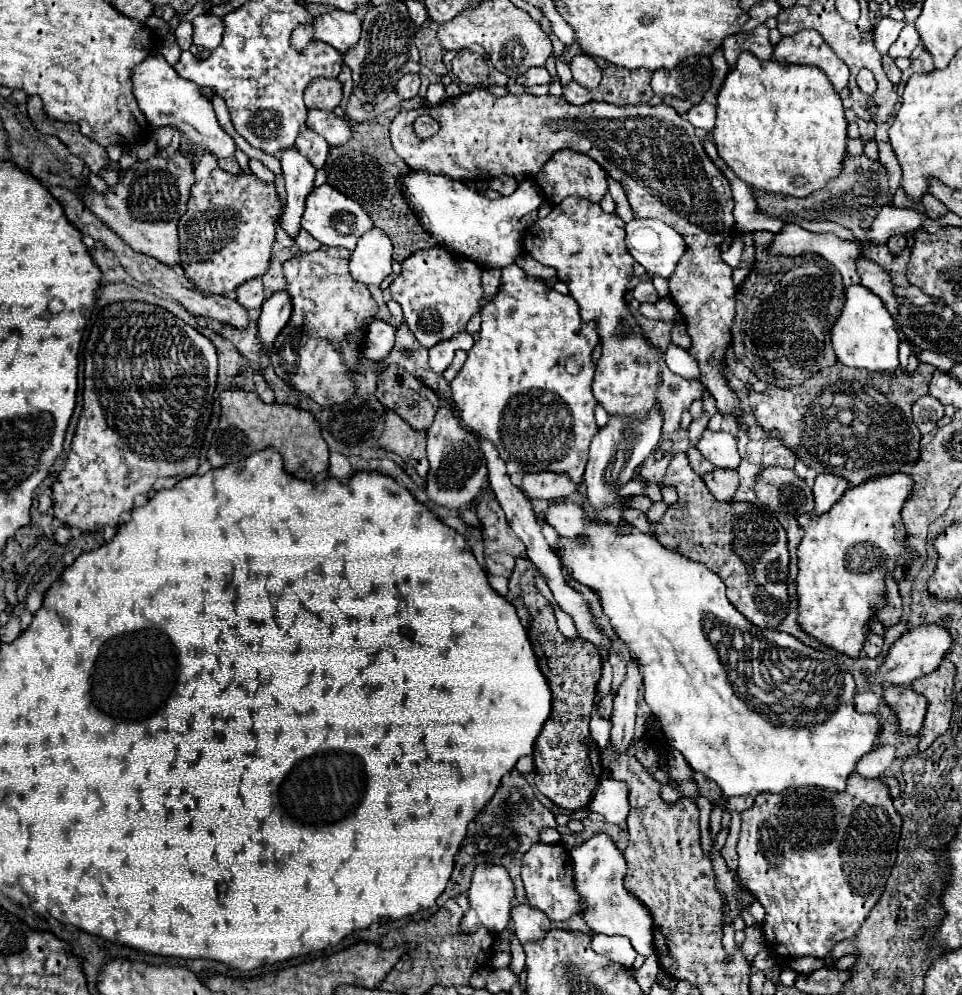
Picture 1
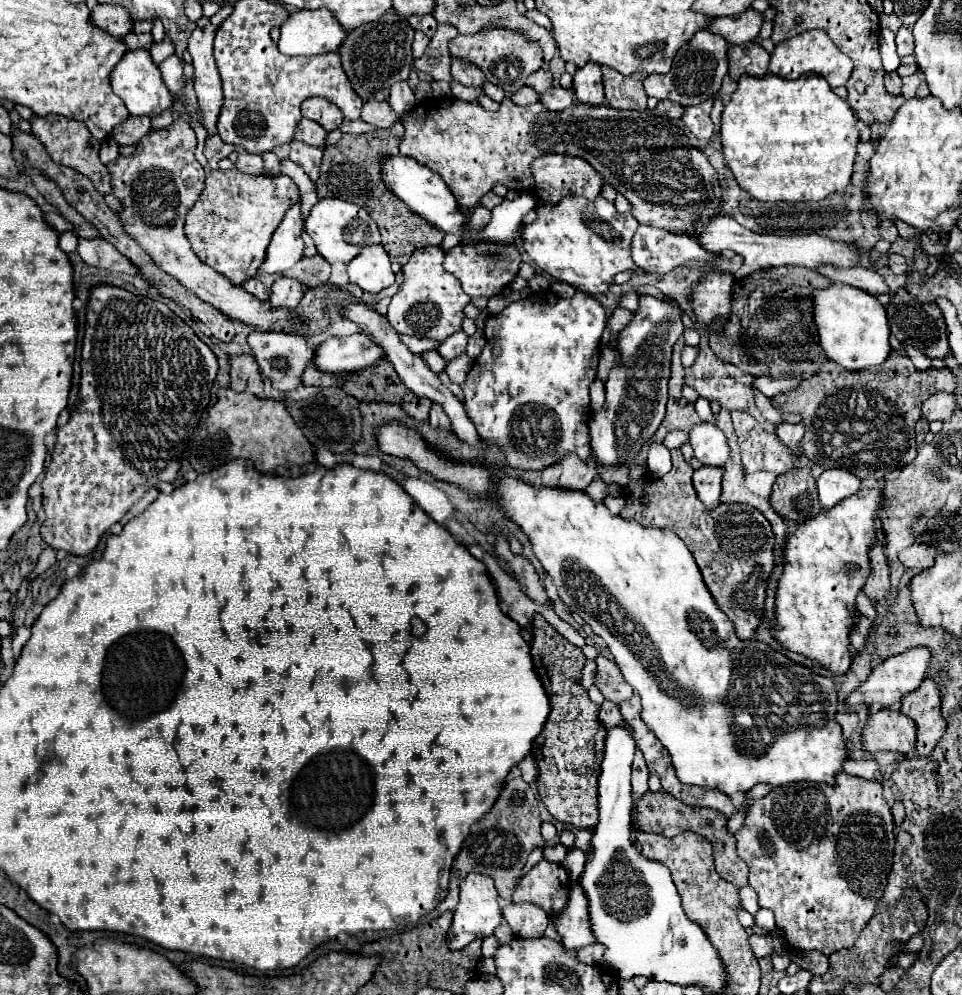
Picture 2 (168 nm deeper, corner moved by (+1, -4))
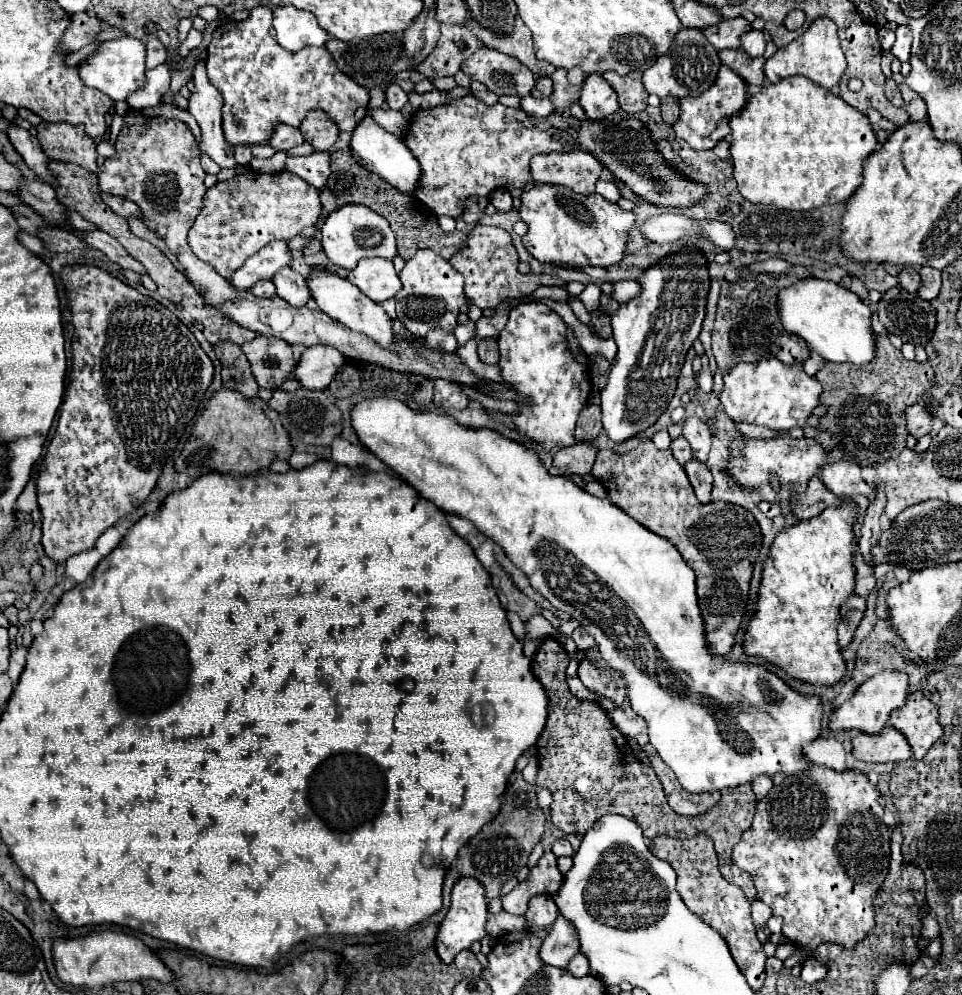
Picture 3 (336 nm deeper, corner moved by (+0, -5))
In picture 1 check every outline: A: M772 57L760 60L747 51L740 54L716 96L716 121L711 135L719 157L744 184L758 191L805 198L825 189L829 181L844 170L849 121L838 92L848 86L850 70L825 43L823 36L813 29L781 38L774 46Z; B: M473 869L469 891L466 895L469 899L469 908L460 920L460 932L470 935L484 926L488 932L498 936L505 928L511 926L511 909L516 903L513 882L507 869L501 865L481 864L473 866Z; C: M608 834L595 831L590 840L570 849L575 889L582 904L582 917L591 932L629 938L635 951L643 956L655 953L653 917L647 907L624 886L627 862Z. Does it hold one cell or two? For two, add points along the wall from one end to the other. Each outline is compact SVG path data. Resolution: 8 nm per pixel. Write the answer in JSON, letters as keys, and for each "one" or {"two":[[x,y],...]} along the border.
{"A":{"two":[[772,58],[788,63],[812,64],[816,66],[827,76],[832,88],[837,93]]},"B":"one","C":"one"}

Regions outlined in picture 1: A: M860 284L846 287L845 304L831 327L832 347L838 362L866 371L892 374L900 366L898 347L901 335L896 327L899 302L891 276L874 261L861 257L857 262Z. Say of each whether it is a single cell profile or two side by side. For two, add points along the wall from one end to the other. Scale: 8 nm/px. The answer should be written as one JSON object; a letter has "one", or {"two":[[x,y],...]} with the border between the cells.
{"A":{"two":[[860,284],[867,287],[880,299],[894,320]]}}

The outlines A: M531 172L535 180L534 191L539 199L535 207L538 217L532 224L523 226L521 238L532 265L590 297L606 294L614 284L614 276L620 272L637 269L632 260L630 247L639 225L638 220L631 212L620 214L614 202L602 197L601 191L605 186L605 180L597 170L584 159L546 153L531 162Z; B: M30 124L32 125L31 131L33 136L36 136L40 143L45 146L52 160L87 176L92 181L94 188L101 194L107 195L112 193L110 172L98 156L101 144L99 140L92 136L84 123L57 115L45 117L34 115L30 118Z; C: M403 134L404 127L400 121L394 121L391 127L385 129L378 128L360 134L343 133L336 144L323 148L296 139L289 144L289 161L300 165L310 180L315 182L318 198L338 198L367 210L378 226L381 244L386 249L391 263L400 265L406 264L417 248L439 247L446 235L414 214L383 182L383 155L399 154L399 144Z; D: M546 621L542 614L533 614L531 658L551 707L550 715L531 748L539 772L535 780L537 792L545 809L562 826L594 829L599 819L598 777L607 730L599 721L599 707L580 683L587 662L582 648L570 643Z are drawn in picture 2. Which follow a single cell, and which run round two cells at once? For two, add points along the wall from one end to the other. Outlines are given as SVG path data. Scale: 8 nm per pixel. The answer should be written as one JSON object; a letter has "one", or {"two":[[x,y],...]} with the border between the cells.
{"A":{"two":[[600,195],[594,199],[567,195],[556,203],[539,201]]},"B":"one","C":{"two":[[323,148],[319,165],[316,182]]},"D":"one"}

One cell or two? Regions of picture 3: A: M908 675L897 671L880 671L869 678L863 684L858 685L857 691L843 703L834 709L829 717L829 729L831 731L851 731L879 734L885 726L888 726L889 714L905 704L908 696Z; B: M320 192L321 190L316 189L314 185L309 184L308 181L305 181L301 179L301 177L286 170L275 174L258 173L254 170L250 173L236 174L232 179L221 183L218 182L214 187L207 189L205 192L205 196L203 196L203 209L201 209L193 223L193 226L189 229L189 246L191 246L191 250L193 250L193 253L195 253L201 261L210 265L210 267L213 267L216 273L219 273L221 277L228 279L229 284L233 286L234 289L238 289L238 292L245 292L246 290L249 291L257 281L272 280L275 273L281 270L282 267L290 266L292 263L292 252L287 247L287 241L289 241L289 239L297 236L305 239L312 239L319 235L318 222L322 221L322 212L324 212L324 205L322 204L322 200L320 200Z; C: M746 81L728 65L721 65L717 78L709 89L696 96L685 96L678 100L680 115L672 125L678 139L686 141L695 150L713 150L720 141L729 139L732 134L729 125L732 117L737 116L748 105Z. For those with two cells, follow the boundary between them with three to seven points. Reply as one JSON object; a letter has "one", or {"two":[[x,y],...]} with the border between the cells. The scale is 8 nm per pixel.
{"A":"one","B":{"two":[[286,241],[275,239],[265,244],[249,256],[228,279]]},"C":"one"}

